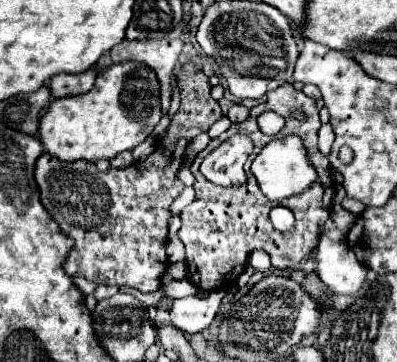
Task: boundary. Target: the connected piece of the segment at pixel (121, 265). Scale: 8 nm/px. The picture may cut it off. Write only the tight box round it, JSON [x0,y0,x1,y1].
[36,61,222,293]

